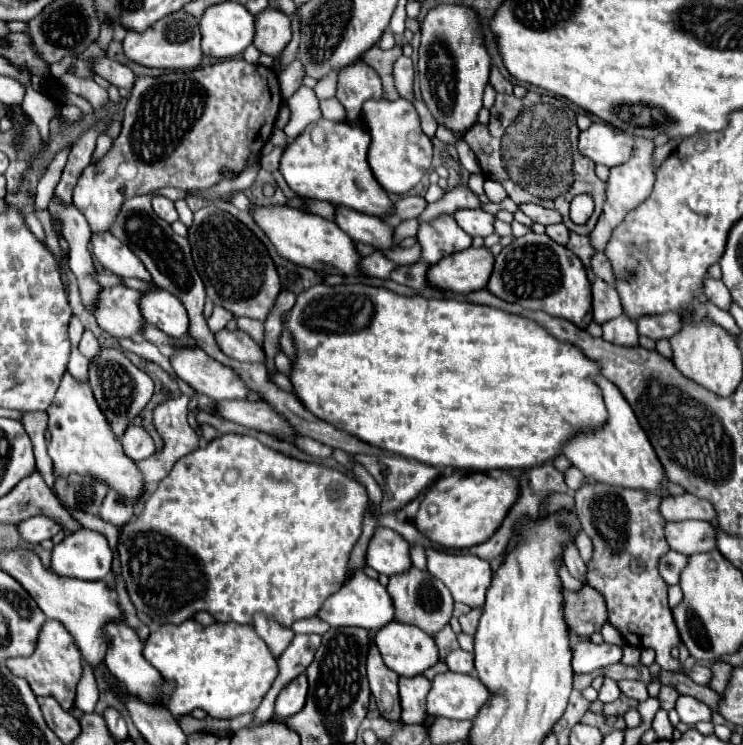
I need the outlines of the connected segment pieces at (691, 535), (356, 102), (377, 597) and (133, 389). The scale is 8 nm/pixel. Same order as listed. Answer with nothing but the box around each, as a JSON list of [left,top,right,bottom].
[[665,521,715,555],[337,61,382,121],[317,571,395,631],[89,347,153,437]]

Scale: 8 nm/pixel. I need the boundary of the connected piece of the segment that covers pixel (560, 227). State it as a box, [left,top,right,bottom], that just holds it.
[545,223,569,245]

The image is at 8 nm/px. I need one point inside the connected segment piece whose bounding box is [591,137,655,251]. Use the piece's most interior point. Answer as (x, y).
(628, 184)

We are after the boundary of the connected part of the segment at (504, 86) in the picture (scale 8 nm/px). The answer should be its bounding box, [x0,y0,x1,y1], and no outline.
[489,69,513,95]

